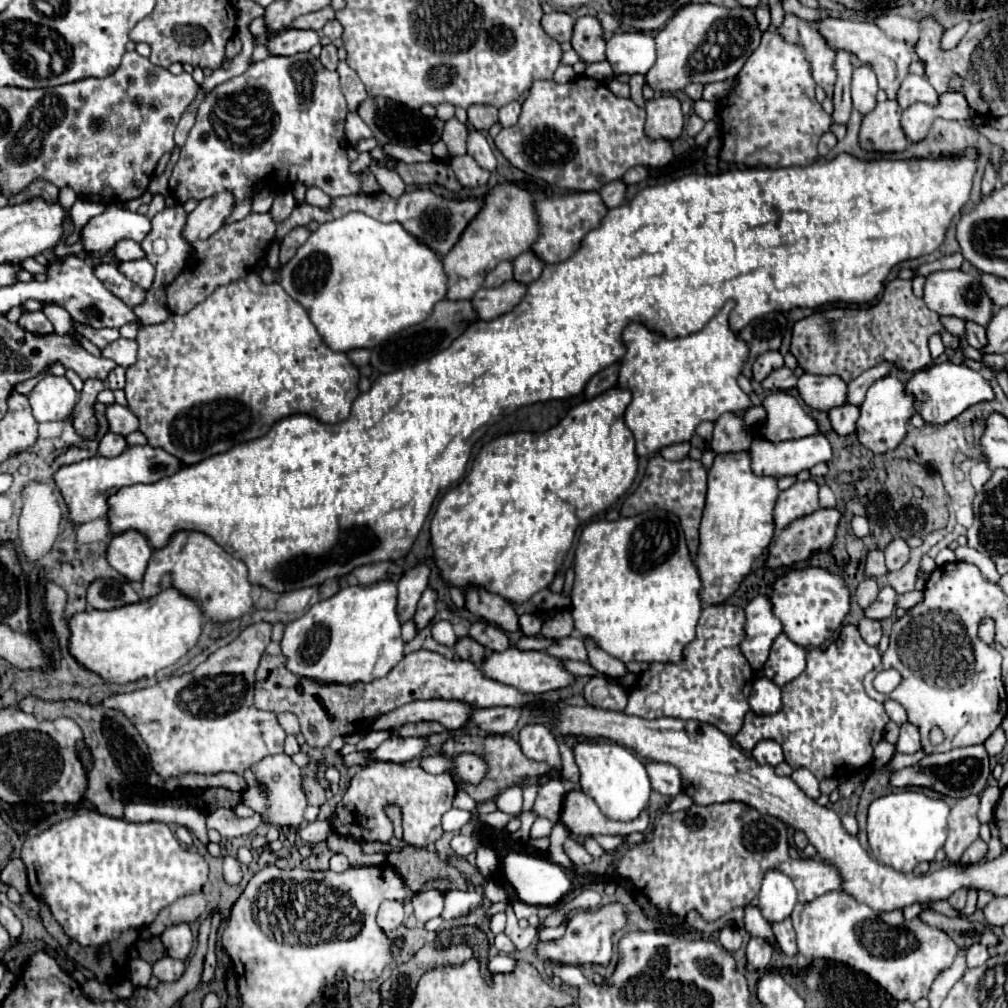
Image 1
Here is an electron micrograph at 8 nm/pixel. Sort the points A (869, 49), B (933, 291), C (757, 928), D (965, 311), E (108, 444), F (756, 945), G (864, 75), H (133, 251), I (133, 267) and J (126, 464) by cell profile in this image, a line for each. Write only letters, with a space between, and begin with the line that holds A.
A
B D
C
E
F
G
H
I
J

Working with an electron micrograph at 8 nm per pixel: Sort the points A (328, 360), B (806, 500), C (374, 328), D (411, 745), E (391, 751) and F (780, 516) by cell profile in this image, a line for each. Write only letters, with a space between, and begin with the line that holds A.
A
B F
C
D E

